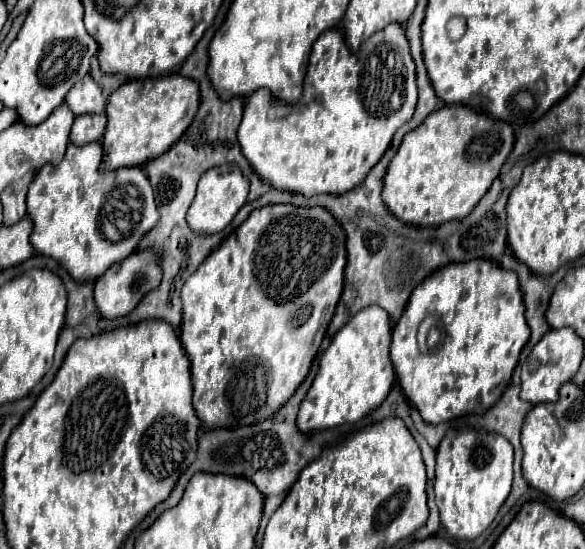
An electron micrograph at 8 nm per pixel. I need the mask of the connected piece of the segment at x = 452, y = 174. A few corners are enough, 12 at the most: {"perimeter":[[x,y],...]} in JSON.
{"perimeter":[[434,110],[390,160],[410,226],[462,220],[512,148],[510,124]]}

